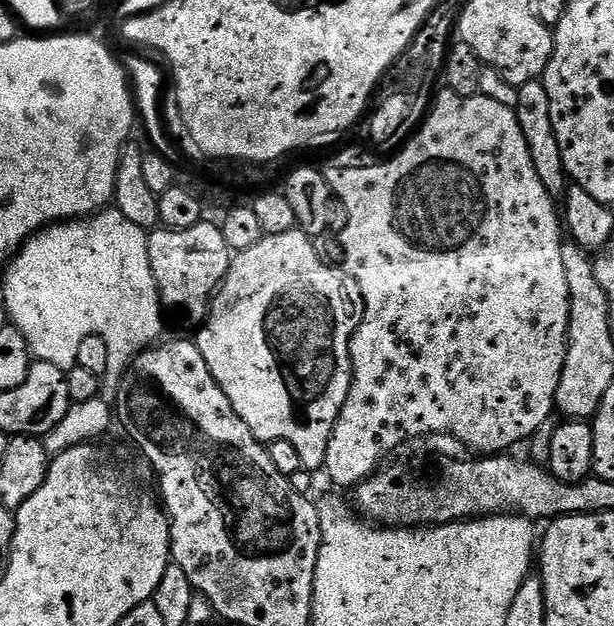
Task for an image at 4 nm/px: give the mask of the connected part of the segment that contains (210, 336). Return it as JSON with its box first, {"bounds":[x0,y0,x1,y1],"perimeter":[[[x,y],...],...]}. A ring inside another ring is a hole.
{"bounds":[196,227,366,470],"perimeter":[[[295,227],[292,231],[284,231],[284,235],[264,235],[256,247],[248,247],[248,251],[233,254],[230,262],[230,270],[226,273],[225,279],[219,285],[214,300],[210,303],[210,311],[206,314],[205,321],[202,322],[197,330],[196,344],[200,355],[204,355],[204,363],[208,363],[208,371],[212,371],[212,379],[228,395],[228,403],[232,403],[232,411],[244,419],[248,431],[256,440],[269,443],[271,441],[283,441],[292,443],[296,451],[300,454],[303,470],[321,470],[326,464],[328,455],[328,439],[332,439],[332,431],[344,403],[348,399],[348,391],[352,380],[352,370],[350,368],[350,344],[354,338],[354,333],[358,330],[358,325],[362,321],[362,316],[366,308],[364,299],[360,295],[360,287],[356,279],[352,279],[341,268],[325,265],[322,257],[318,254],[315,242],[307,233]]]}

